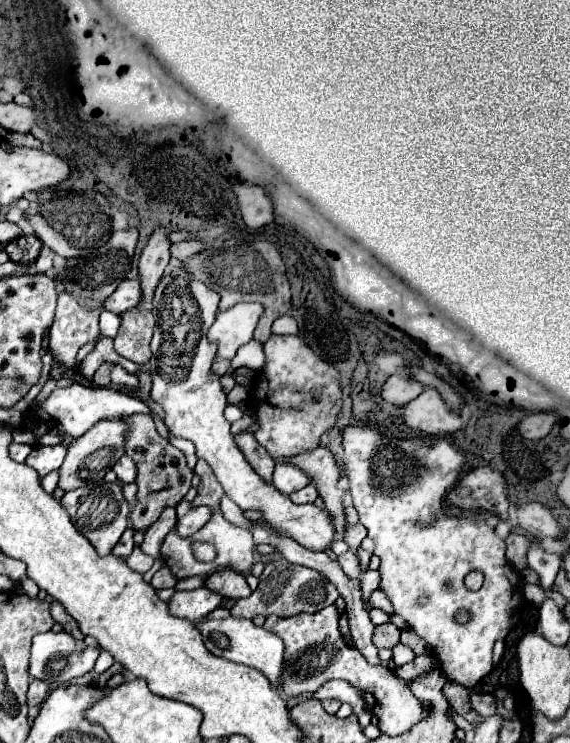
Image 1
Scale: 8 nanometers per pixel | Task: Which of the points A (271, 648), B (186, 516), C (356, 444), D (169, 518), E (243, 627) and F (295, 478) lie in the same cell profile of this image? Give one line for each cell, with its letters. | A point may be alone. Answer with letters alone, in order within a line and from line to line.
A E
B
C
D
F

